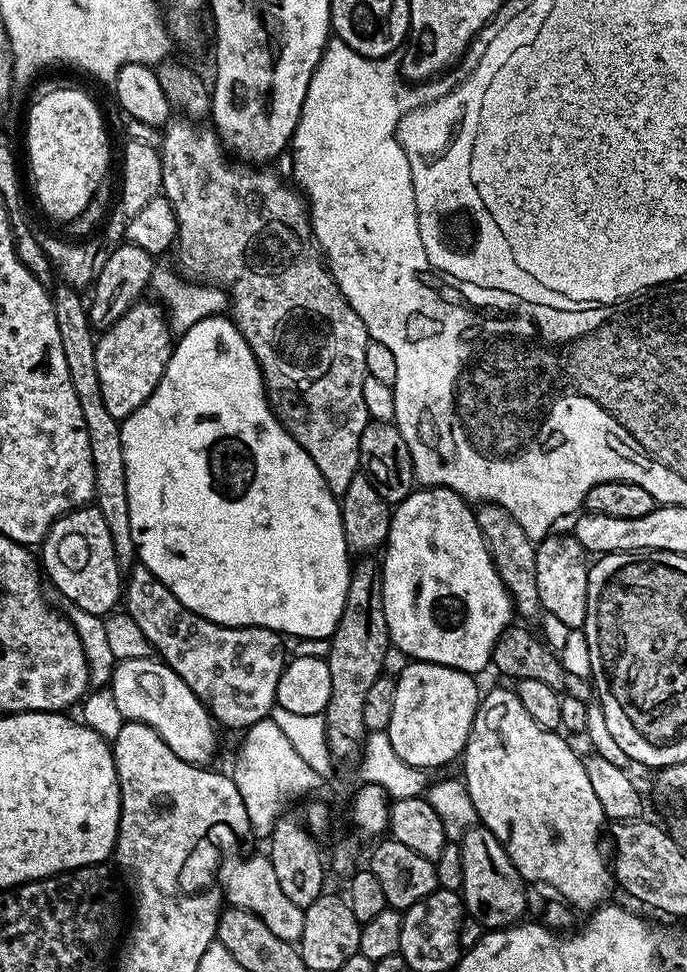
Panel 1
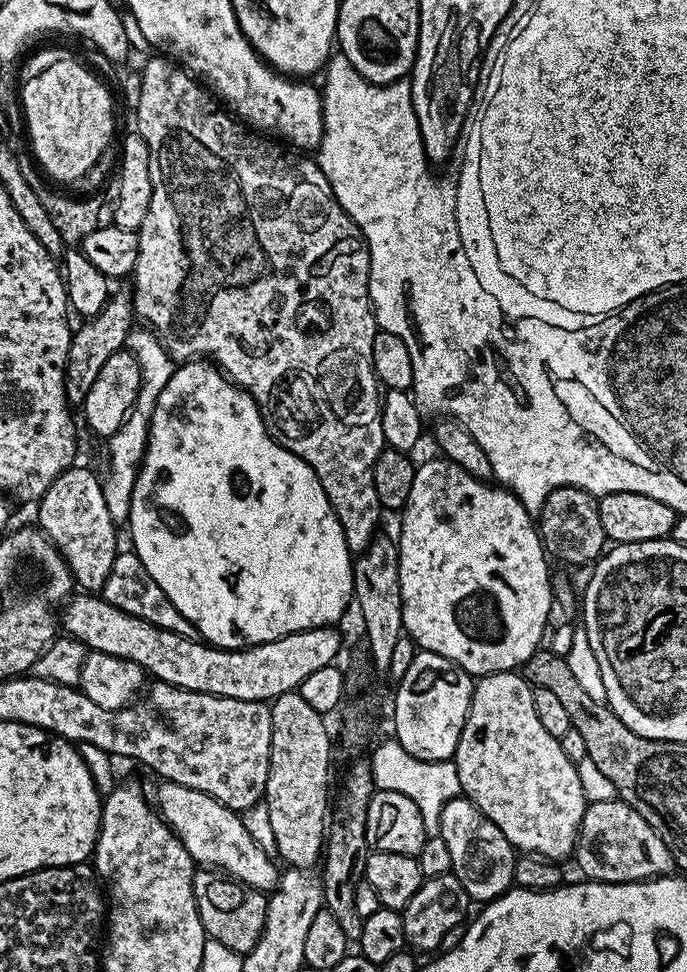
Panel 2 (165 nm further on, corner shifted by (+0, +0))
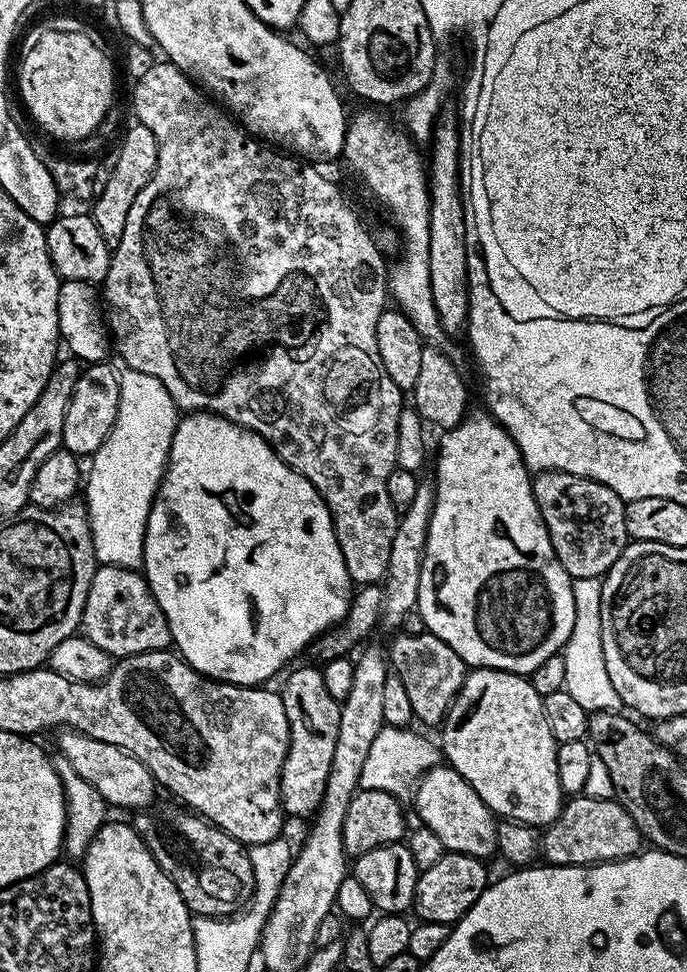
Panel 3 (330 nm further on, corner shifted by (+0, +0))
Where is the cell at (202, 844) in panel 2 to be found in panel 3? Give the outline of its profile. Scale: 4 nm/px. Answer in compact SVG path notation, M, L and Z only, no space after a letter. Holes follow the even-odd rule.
M64 730L59 736L59 755L65 756L72 769L82 774L82 778L86 778L86 782L90 782L90 786L94 786L98 794L102 794L105 804L113 809L143 810L155 801L152 799L155 798L156 792L158 793L157 782L150 770L146 770L146 766L138 762L138 758L118 746L110 746L110 742L98 742L98 738L84 736L81 732Z

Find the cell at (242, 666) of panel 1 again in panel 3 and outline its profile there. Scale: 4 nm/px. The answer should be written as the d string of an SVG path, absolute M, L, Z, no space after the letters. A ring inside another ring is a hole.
M109 564L97 567L94 578L90 582L90 594L86 594L86 606L80 619L80 628L84 638L113 658L123 658L143 652L163 652L172 644L166 614L162 614L162 606L158 606L147 579L135 568L123 568Z

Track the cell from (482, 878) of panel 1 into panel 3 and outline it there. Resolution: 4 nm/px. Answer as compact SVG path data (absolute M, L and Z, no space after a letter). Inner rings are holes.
M450 766L434 767L419 778L414 788L415 802L414 811L420 816L423 827L434 830L434 834L438 834L438 838L442 838L442 846L447 851L470 854L483 861L487 861L488 856L497 855L497 821L494 819L493 812L482 802L482 798L478 798L478 794L470 786L470 782L466 782L466 778L462 778L462 774L458 774Z

